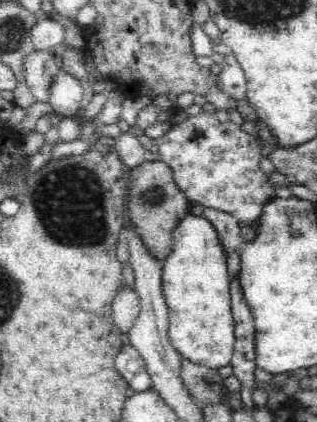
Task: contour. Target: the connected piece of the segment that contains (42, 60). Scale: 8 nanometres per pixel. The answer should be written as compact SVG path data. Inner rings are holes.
M64 43L37 51L33 49L23 61L23 81L39 102L48 102L52 78L62 69L61 60L67 50L77 50Z

